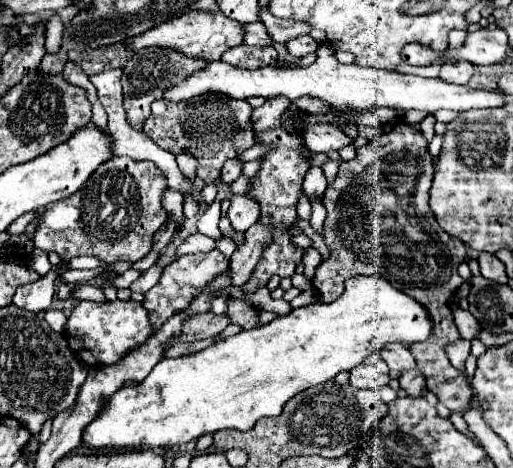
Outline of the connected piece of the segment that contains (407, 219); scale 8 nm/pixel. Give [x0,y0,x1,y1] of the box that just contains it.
[313,125,475,413]

